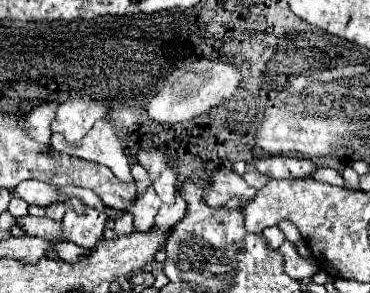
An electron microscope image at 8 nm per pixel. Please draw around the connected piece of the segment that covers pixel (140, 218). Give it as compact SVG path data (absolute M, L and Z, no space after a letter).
M147 187L143 195L139 195L131 207L133 213L133 227L137 231L149 231L155 223L155 215L161 207L161 199L153 187Z

